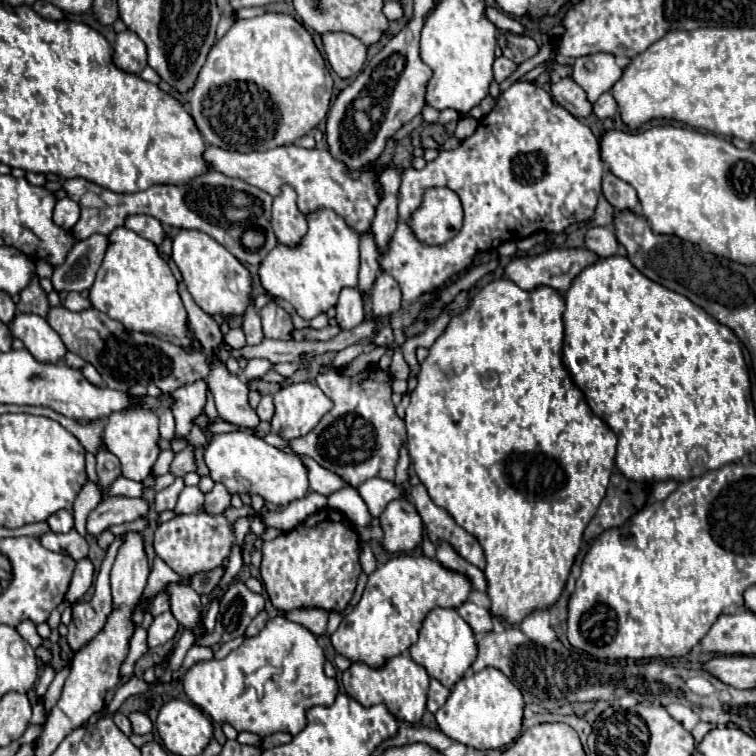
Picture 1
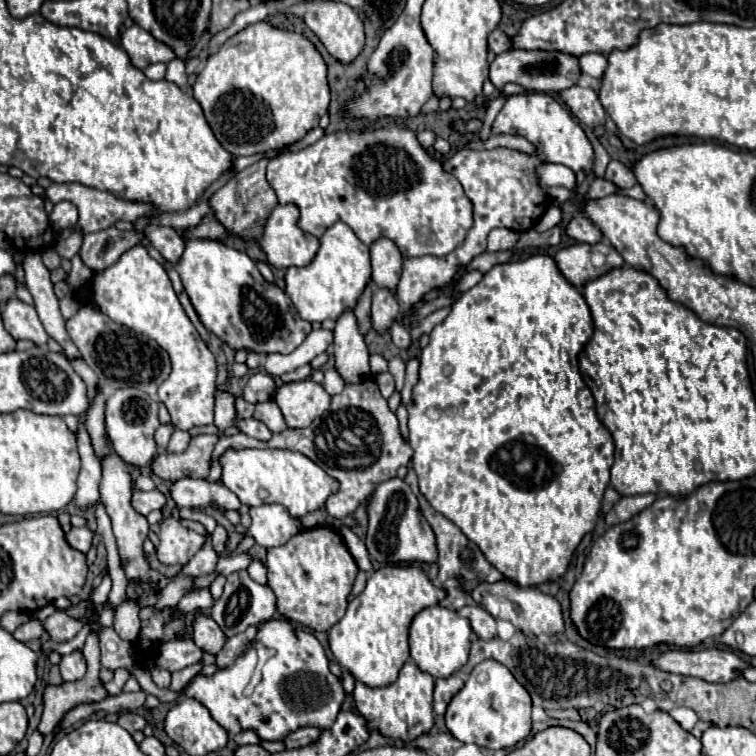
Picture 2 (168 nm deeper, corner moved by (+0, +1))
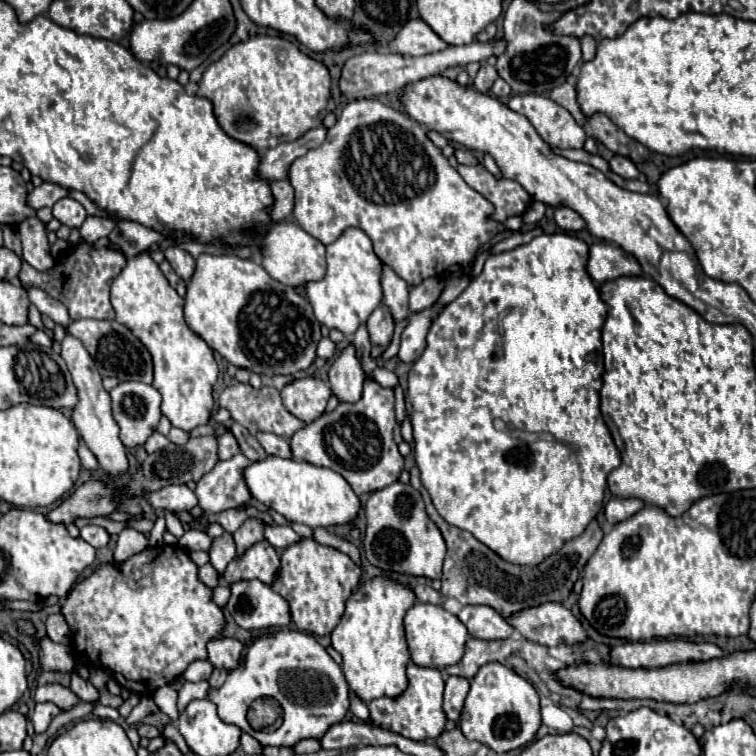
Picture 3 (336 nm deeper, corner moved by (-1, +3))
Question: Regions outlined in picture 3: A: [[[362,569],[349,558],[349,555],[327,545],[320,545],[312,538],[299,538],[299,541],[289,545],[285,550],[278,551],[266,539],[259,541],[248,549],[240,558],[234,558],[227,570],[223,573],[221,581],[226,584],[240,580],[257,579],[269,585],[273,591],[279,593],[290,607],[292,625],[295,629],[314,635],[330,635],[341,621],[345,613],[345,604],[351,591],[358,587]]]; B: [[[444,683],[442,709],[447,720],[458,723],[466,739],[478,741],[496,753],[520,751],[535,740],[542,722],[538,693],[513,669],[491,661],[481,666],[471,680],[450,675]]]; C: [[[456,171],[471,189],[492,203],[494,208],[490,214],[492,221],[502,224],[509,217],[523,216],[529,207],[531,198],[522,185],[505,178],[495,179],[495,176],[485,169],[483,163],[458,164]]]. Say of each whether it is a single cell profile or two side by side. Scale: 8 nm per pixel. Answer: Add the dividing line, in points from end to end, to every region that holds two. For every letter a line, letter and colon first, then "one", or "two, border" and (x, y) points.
A: two, border (280, 551), (279, 562), (270, 586)
B: two, border (470, 680), (468, 693), (464, 698), (458, 722)
C: one

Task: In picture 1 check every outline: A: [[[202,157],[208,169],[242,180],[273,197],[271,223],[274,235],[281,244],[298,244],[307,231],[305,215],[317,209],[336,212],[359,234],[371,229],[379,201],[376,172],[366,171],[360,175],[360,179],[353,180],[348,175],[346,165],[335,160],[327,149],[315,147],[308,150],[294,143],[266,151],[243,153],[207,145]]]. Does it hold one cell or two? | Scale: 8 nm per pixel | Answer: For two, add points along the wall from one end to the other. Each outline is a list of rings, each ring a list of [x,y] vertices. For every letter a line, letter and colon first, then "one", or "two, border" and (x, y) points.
A: two, border (273, 197), (287, 183), (296, 192), (298, 209), (304, 215)

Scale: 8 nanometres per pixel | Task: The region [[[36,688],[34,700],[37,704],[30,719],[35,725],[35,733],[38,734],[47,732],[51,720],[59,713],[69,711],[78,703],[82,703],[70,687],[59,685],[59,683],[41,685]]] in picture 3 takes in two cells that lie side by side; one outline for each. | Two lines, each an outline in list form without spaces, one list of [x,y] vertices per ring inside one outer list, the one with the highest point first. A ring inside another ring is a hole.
[[[59,683],[41,685],[41,687],[37,686],[36,688],[34,695],[36,703],[54,703],[61,709],[61,712],[69,711],[78,703],[82,703],[70,687],[59,685]]]
[[[37,703],[35,711],[33,711],[30,716],[33,725],[35,725],[35,733],[42,734],[47,732],[47,728],[49,728],[51,720],[54,719],[55,716],[59,715],[61,709],[57,707],[54,703]]]

